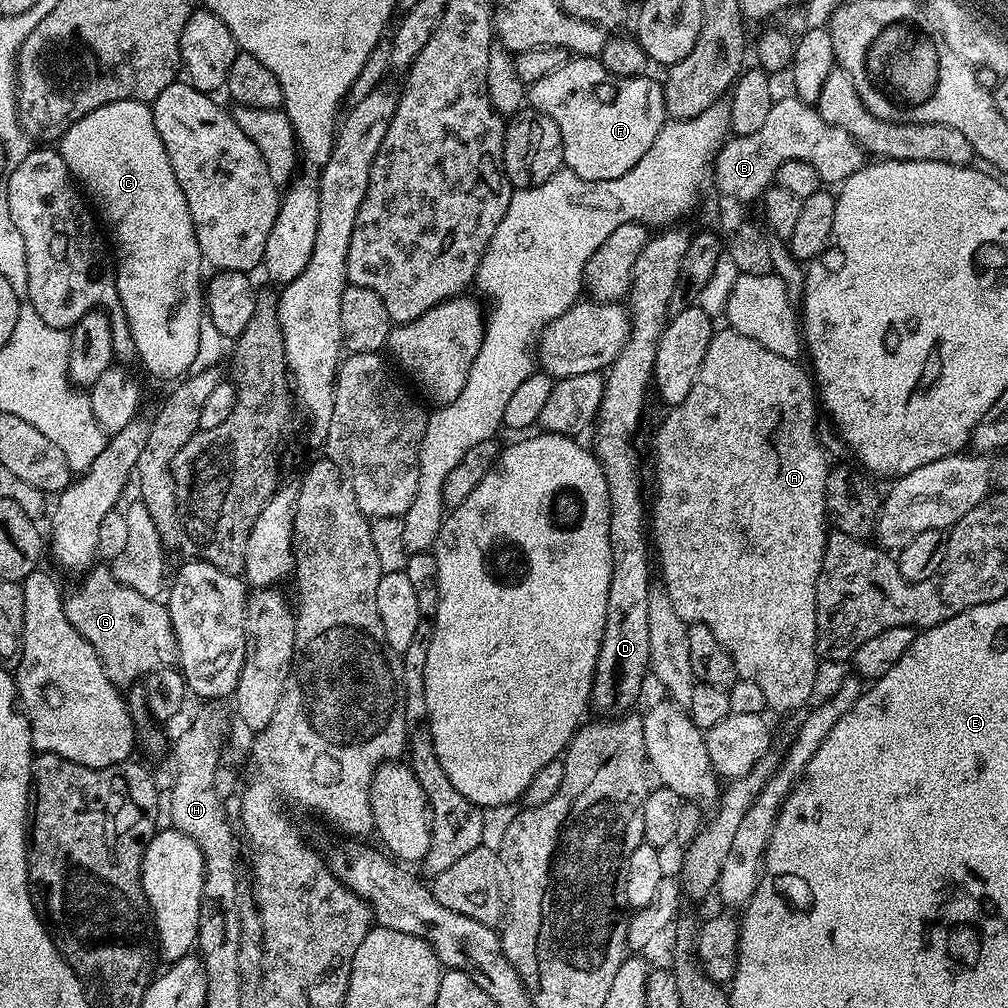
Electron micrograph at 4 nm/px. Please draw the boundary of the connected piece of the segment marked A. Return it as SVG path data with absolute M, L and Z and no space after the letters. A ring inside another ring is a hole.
M721 328L721 332L720 329L713 331L706 358L698 370L694 386L690 386L690 394L686 394L686 402L675 405L656 432L656 506L650 510L650 532L656 535L654 552L660 555L660 572L664 575L662 588L678 617L687 625L710 626L710 630L714 630L714 638L718 638L730 654L737 677L757 684L771 711L792 712L802 707L816 688L816 587L829 534L824 503L830 460L818 439L818 392L803 363L782 358L774 354L774 350L766 350L766 346L754 342L754 338L746 338L746 334L738 334L732 328Z

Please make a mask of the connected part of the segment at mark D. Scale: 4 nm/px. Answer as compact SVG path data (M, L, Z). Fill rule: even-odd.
M672 226L669 227L667 230L660 230L655 233L647 242L646 246L642 246L642 254L638 254L638 262L634 262L634 274L632 275L632 289L628 291L628 295L626 297L626 311L632 321L632 329L628 331L628 341L626 342L626 346L622 346L622 350L618 353L618 355L614 358L614 362L612 364L609 364L607 369L606 369L606 375L604 376L604 393L602 394L602 402L598 406L598 412L596 414L596 419L594 421L594 431L591 433L592 440L594 443L596 443L596 448L594 447L594 455L597 460L600 461L600 468L604 471L604 477L606 478L606 486L608 487L608 497L610 498L610 506L612 509L610 510L610 558L612 559L612 569L610 570L610 590L606 594L606 630L602 634L602 646L598 650L598 662L596 663L596 669L594 670L594 678L592 679L592 699L590 701L591 707L593 709L597 708L599 715L604 718L612 718L615 717L617 714L624 714L627 713L629 710L635 709L632 708L636 704L636 699L639 698L640 696L640 691L643 690L644 688L644 675L647 677L649 675L650 669L649 669L649 664L651 662L650 660L650 641L649 641L649 603L650 603L650 592L652 592L654 588L654 583L652 583L652 576L650 573L648 573L648 552L650 556L650 544L648 541L648 544L646 541L644 541L644 532L646 536L646 506L644 510L644 496L642 493L640 493L640 452L638 449L636 449L636 431L639 430L640 428L640 419L643 418L644 416L644 403L647 402L648 400L648 392L650 396L650 389L653 387L654 384L654 369L656 366L656 355L658 354L658 342L660 341L660 336L664 332L664 327L668 325L669 319L670 319L670 305L672 303L672 295L675 294L675 292L678 291L678 285L676 283L681 283L682 277L680 274L680 267L682 266L682 262L686 258L686 250L688 249L690 243L690 236L689 233L684 233L682 229L680 229L680 226Z

